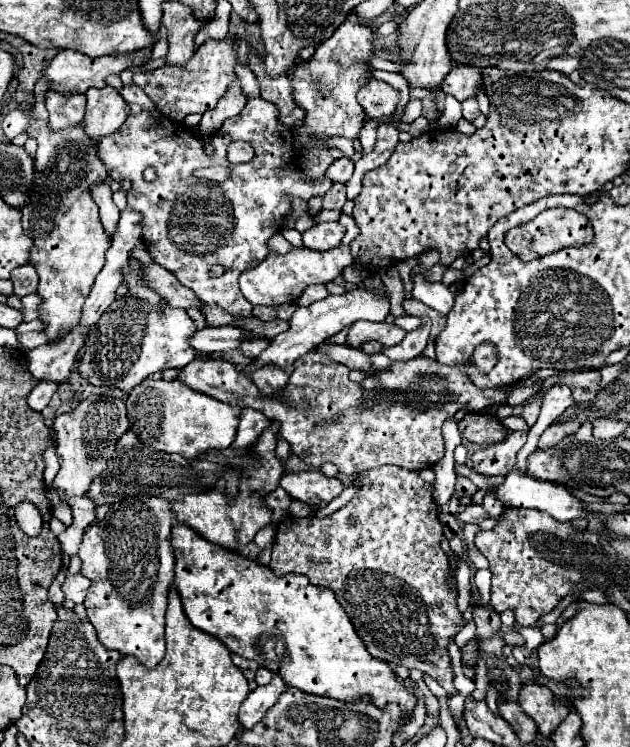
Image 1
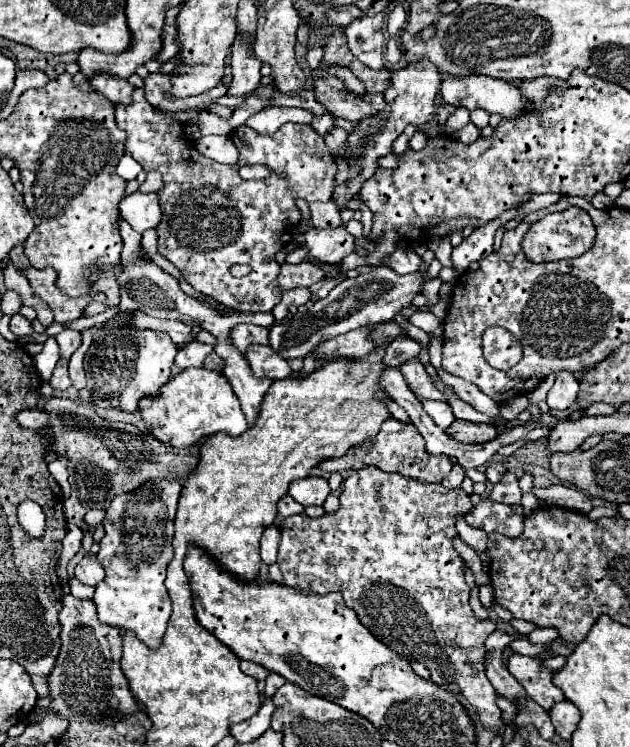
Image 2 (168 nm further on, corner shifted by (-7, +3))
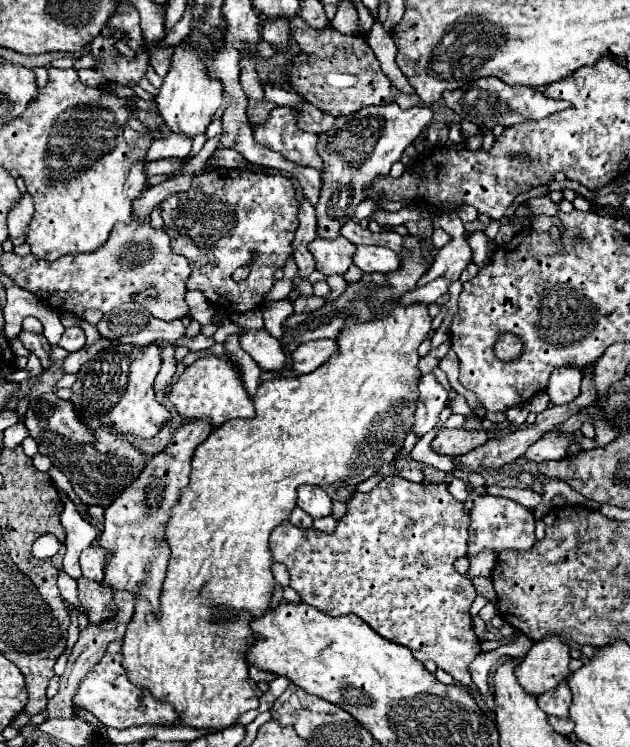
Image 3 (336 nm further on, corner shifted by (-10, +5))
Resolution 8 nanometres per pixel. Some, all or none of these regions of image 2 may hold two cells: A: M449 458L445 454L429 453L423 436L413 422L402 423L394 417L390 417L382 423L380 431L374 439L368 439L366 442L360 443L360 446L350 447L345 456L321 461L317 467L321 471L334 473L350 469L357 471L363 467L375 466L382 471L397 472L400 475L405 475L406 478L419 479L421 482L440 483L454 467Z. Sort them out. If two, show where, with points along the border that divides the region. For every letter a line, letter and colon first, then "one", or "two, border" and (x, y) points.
A: one

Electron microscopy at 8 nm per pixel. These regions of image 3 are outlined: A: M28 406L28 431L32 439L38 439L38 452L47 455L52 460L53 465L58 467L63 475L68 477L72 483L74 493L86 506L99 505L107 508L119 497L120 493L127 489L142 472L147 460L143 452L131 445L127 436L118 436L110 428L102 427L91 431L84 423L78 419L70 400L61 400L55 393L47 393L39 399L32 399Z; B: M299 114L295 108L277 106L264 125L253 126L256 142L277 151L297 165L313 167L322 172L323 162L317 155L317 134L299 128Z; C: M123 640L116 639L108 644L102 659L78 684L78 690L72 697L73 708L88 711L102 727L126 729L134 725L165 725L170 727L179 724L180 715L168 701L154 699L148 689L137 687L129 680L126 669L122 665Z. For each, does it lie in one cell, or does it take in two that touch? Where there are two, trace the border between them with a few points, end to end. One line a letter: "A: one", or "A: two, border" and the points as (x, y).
A: one
B: one
C: one

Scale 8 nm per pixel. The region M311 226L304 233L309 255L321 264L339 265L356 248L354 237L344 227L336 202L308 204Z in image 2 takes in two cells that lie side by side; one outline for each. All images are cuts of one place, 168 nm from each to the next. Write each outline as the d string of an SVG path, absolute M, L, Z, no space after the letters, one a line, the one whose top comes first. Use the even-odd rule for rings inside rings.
M333 200L326 202L313 202L308 204L312 226L318 228L332 228L344 226L344 222L339 216L336 202Z
M311 225L304 235L309 255L321 264L339 265L356 249L353 235L344 226L318 228Z

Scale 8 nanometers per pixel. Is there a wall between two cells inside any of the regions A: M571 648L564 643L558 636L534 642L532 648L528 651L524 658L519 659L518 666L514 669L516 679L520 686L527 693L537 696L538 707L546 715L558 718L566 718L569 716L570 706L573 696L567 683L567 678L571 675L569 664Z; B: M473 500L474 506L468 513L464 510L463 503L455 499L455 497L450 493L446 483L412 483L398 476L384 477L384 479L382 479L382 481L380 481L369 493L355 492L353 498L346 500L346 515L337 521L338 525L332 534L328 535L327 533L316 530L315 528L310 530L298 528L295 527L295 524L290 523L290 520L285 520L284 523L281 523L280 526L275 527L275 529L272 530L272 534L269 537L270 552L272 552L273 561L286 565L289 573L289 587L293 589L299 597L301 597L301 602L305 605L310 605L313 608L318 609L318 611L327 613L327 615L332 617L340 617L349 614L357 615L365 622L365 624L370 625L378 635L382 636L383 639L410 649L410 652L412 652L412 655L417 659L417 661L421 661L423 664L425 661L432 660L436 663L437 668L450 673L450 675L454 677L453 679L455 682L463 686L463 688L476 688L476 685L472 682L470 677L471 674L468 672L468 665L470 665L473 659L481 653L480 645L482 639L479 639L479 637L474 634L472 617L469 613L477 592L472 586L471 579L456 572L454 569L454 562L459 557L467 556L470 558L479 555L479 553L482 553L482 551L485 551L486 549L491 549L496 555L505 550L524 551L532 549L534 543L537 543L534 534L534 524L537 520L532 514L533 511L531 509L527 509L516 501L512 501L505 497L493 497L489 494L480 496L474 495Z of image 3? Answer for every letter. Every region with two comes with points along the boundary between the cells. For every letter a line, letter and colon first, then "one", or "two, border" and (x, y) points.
A: two, border (566, 680), (563, 679), (554, 688), (541, 692), (537, 696)
B: two, border (469, 513), (468, 534), (466, 555)

